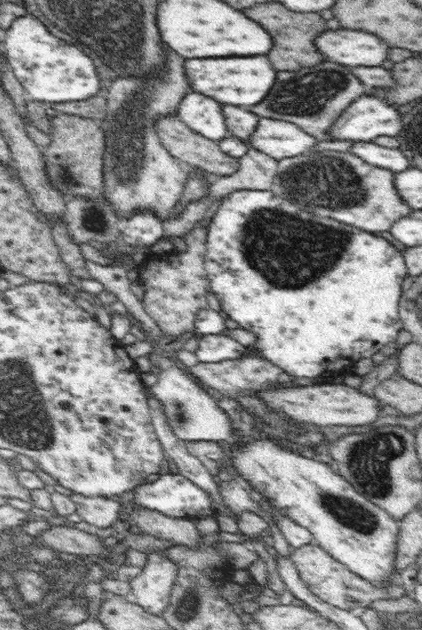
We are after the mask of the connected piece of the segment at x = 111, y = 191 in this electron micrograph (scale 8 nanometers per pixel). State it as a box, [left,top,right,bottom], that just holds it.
[100,46,190,221]

